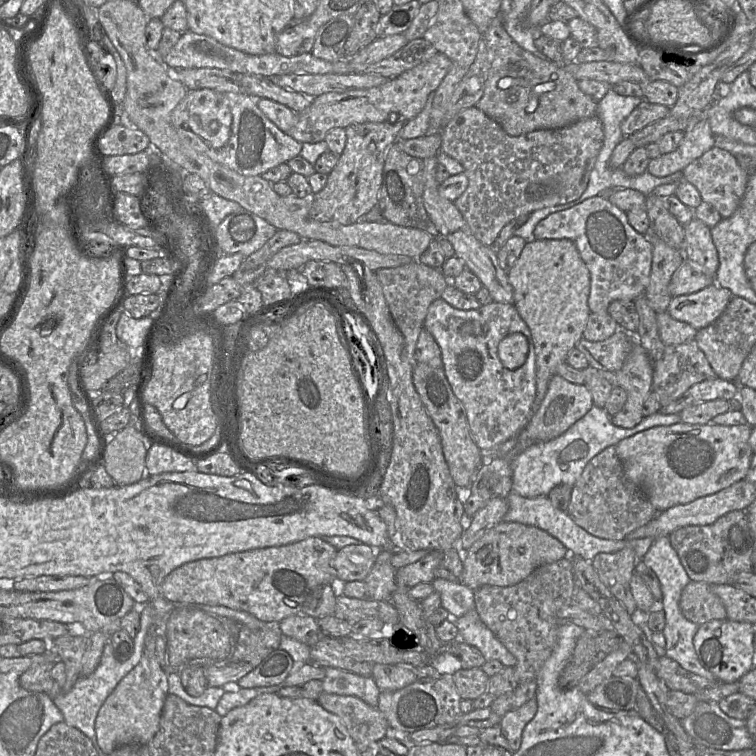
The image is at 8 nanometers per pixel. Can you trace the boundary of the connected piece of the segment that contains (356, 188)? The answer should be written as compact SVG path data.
M366 122L345 128L346 144L333 170L328 174L325 187L313 194L310 217L319 222L351 225L378 203L382 172L388 148L398 141L398 133L406 122Z

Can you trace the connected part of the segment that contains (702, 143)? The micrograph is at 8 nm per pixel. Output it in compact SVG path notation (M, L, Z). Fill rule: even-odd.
M700 119L684 132L684 137L676 150L650 159L647 171L656 177L682 172L687 165L714 147L714 139L707 119Z

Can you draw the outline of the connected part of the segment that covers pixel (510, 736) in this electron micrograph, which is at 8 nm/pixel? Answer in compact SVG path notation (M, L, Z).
M534 697L521 707L509 711L501 717L499 724L501 732L513 752L519 749L524 728L534 718L536 712L537 701Z

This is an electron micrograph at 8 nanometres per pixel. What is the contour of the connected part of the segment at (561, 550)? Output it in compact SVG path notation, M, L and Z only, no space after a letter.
M500 522L463 552L461 583L474 591L483 586L512 586L526 579L537 567L567 558L569 554L558 539L540 528Z

